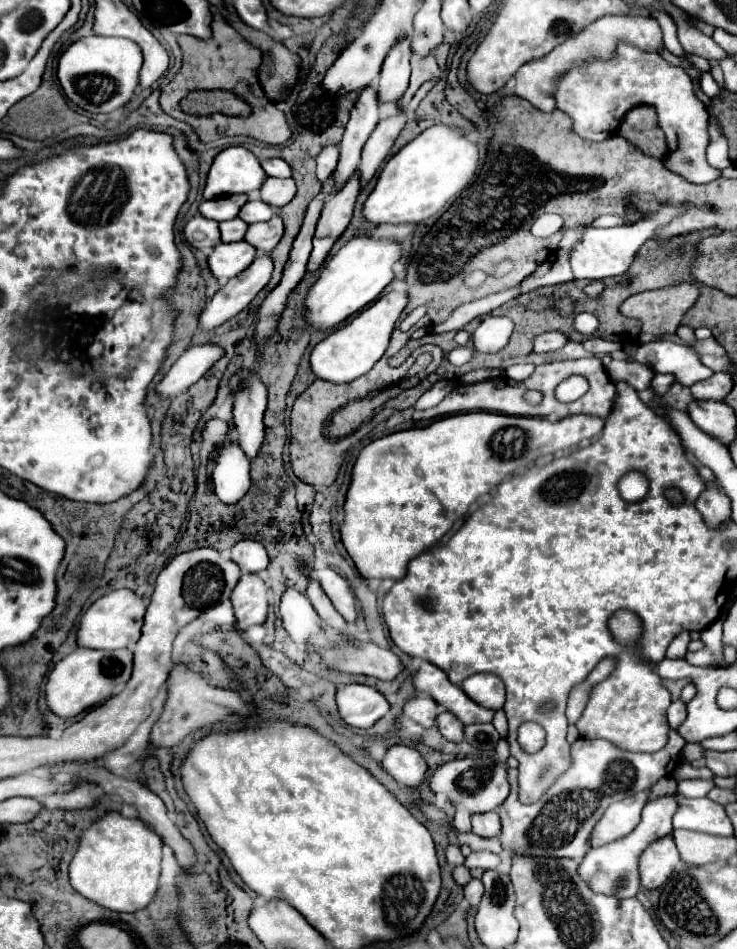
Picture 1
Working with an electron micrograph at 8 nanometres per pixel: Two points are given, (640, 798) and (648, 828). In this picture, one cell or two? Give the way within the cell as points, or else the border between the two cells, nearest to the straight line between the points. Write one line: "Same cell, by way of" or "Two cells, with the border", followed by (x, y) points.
Two cells, with the border (591, 848), (608, 845), (611, 841), (616, 841), (631, 833), (639, 825), (643, 807), (645, 807), (648, 801)

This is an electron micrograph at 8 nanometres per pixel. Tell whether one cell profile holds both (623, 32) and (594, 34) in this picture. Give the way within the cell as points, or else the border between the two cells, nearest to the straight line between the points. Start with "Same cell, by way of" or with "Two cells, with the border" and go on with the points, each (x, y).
Same cell, by way of (609, 29)

